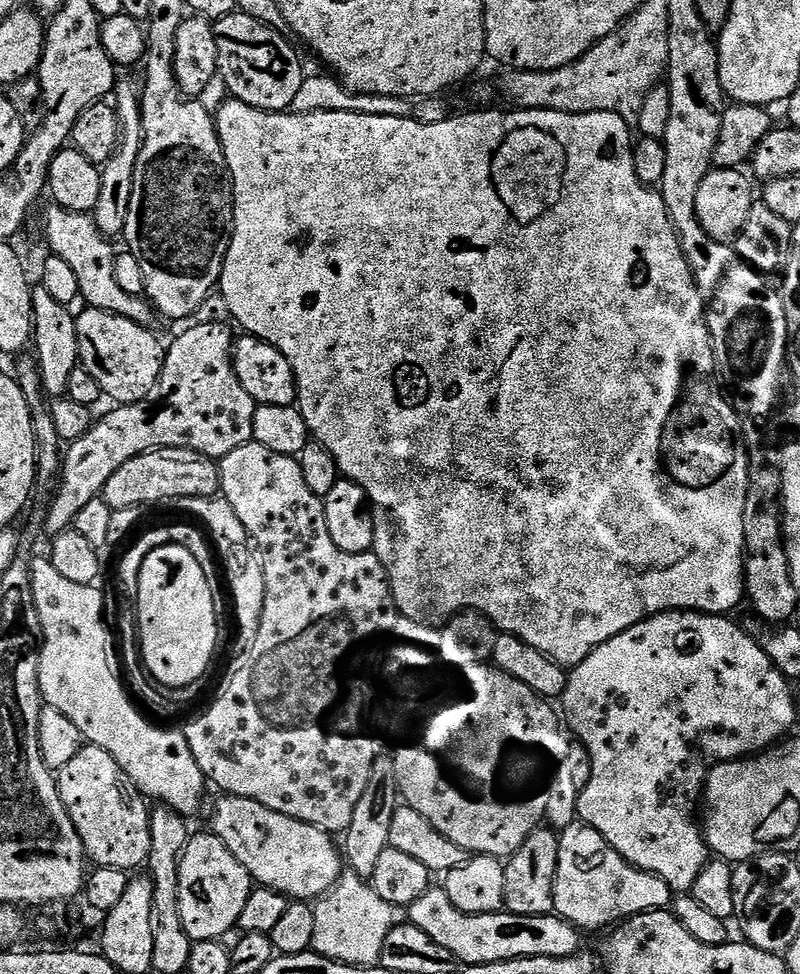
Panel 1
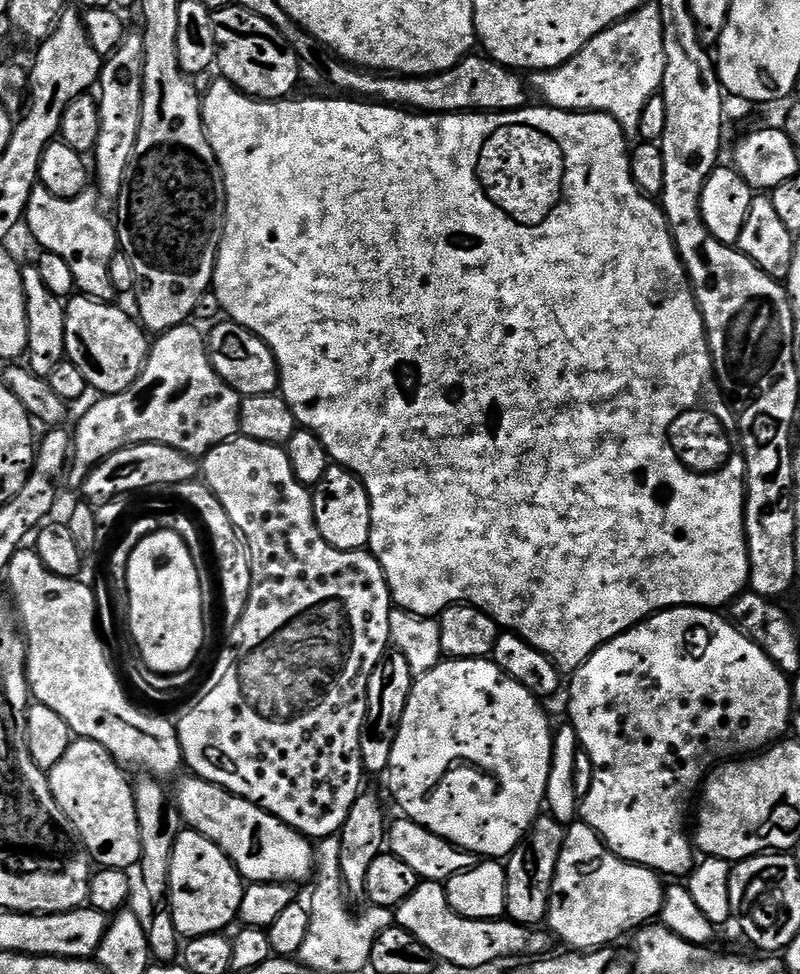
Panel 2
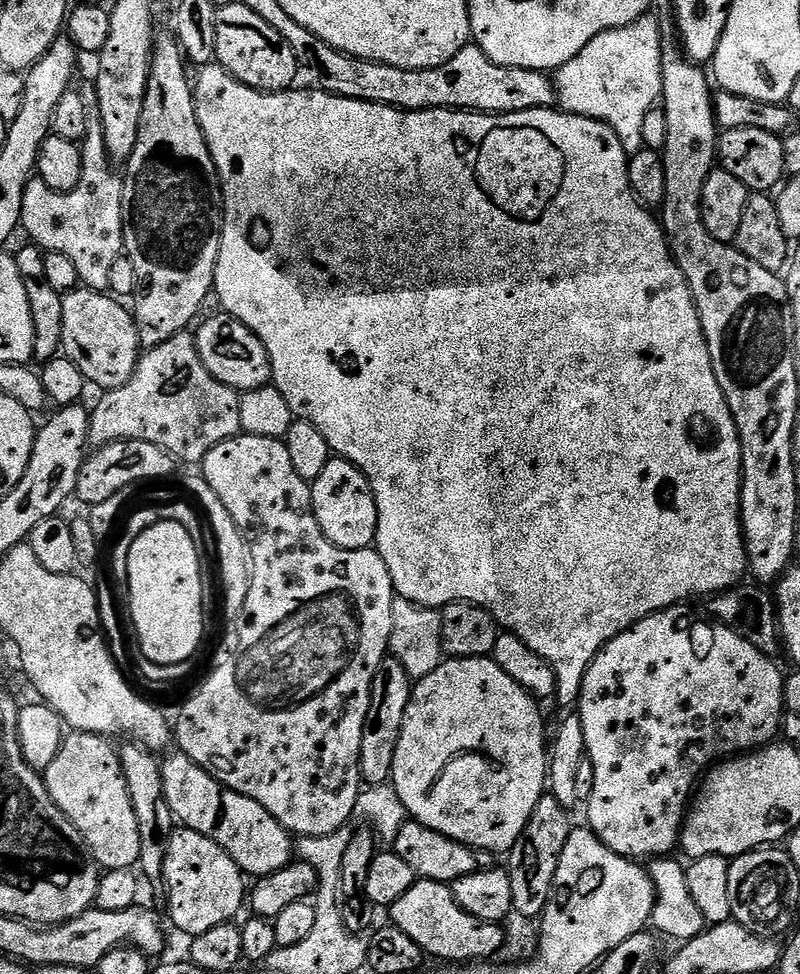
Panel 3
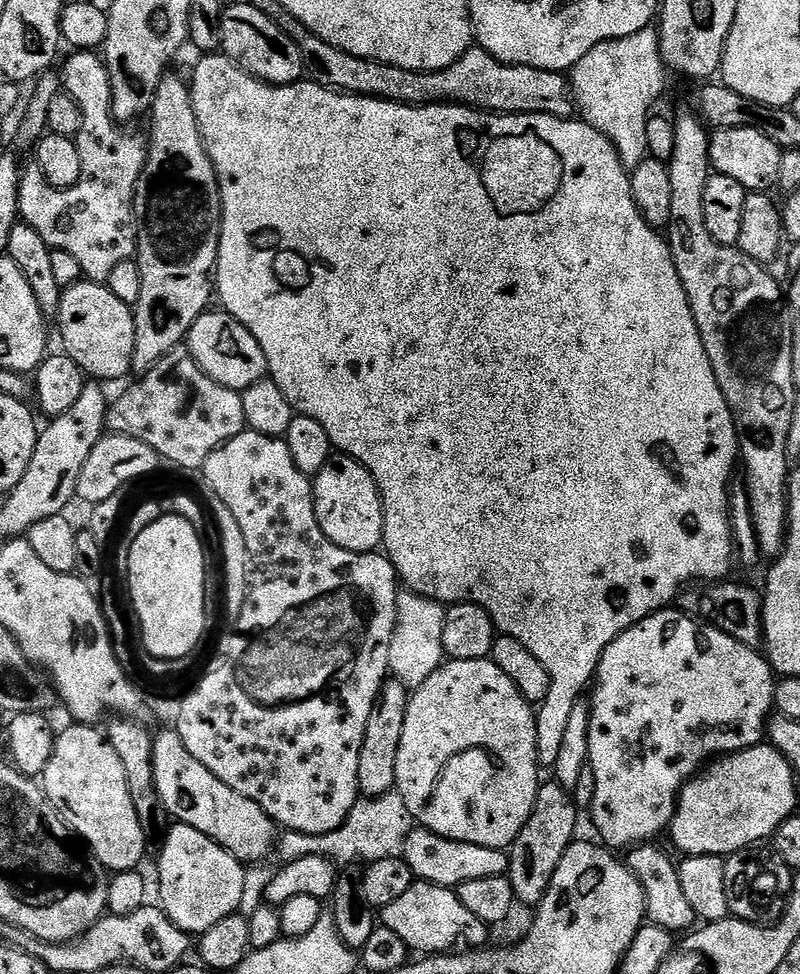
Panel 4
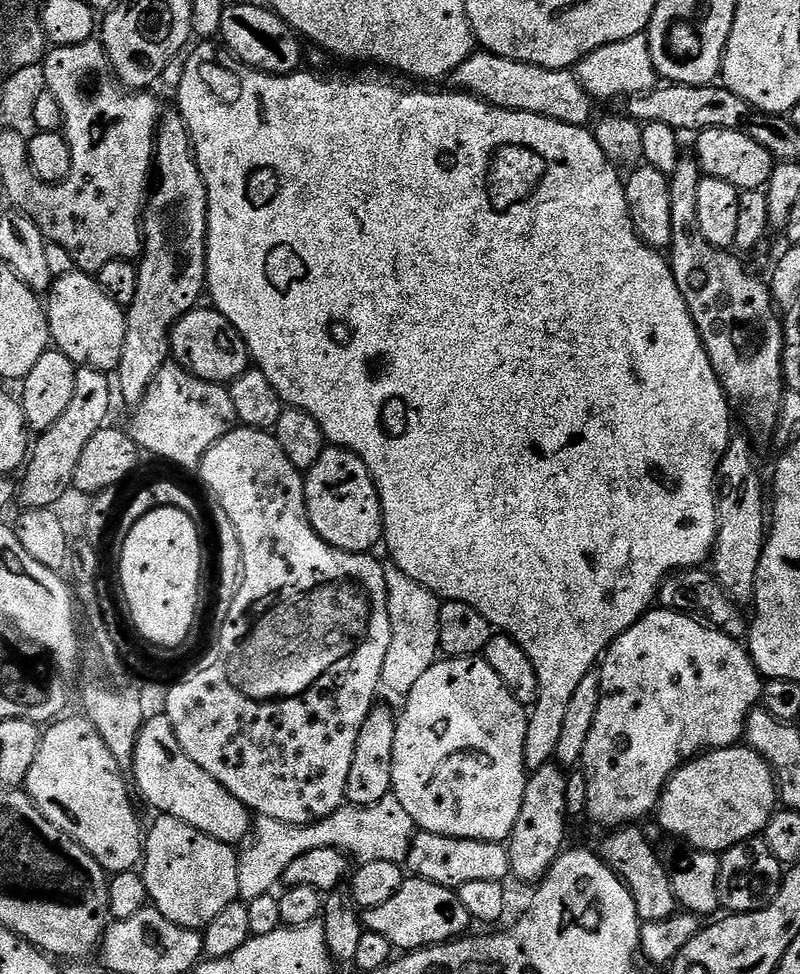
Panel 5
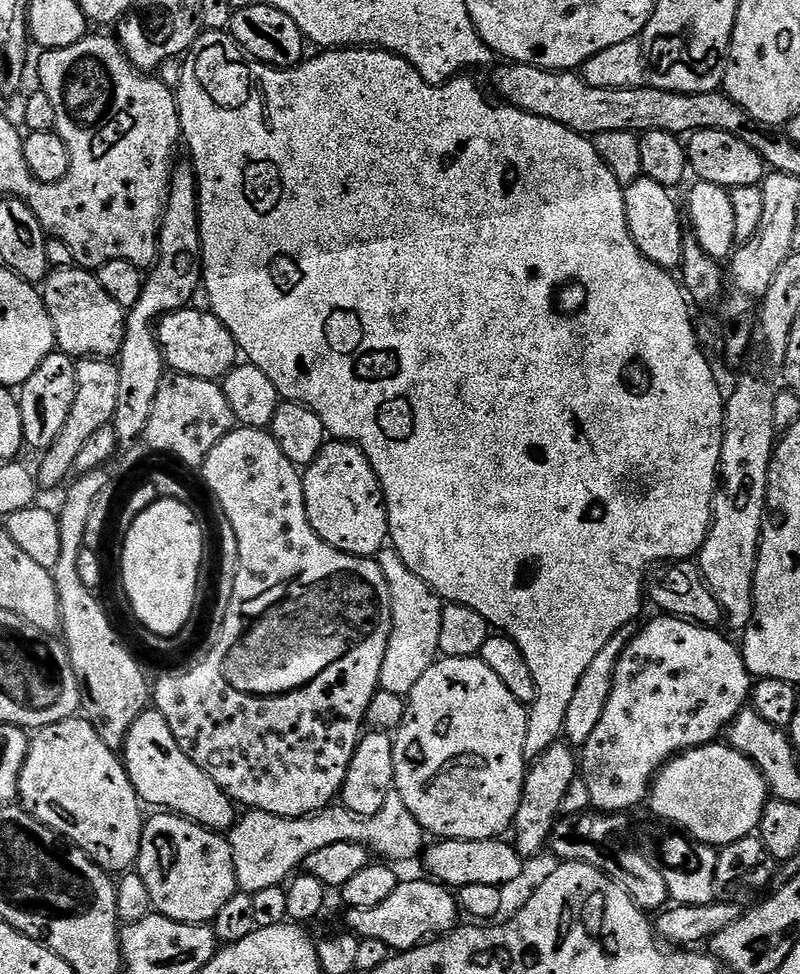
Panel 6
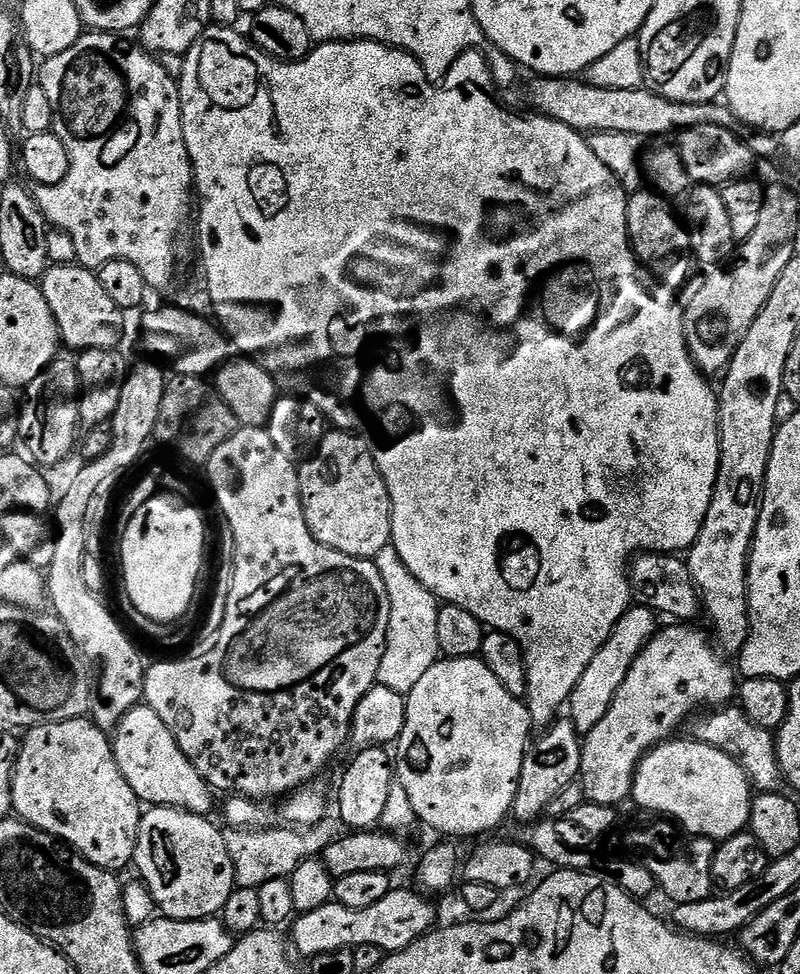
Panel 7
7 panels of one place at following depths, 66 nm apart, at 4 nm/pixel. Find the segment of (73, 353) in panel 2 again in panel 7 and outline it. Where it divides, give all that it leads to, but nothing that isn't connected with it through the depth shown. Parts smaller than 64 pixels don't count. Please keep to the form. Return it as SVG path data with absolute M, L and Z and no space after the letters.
M61 264L49 267L39 281L46 303L50 305L50 314L58 322L63 347L76 348L77 353L86 350L115 348L119 349L120 339L124 336L125 313L106 295L99 275L91 268L82 268L76 264Z

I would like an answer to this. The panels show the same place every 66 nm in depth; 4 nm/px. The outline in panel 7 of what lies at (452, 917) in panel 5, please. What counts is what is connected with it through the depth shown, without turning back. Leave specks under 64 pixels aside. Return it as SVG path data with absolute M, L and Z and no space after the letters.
M396 886L386 894L386 898L381 898L375 906L366 906L366 910L350 910L350 906L333 902L318 910L299 913L291 925L291 943L295 951L299 955L301 952L305 958L358 946L378 946L385 954L400 952L421 936L433 931L437 923L436 908L428 901L431 899L419 891L416 892Z

